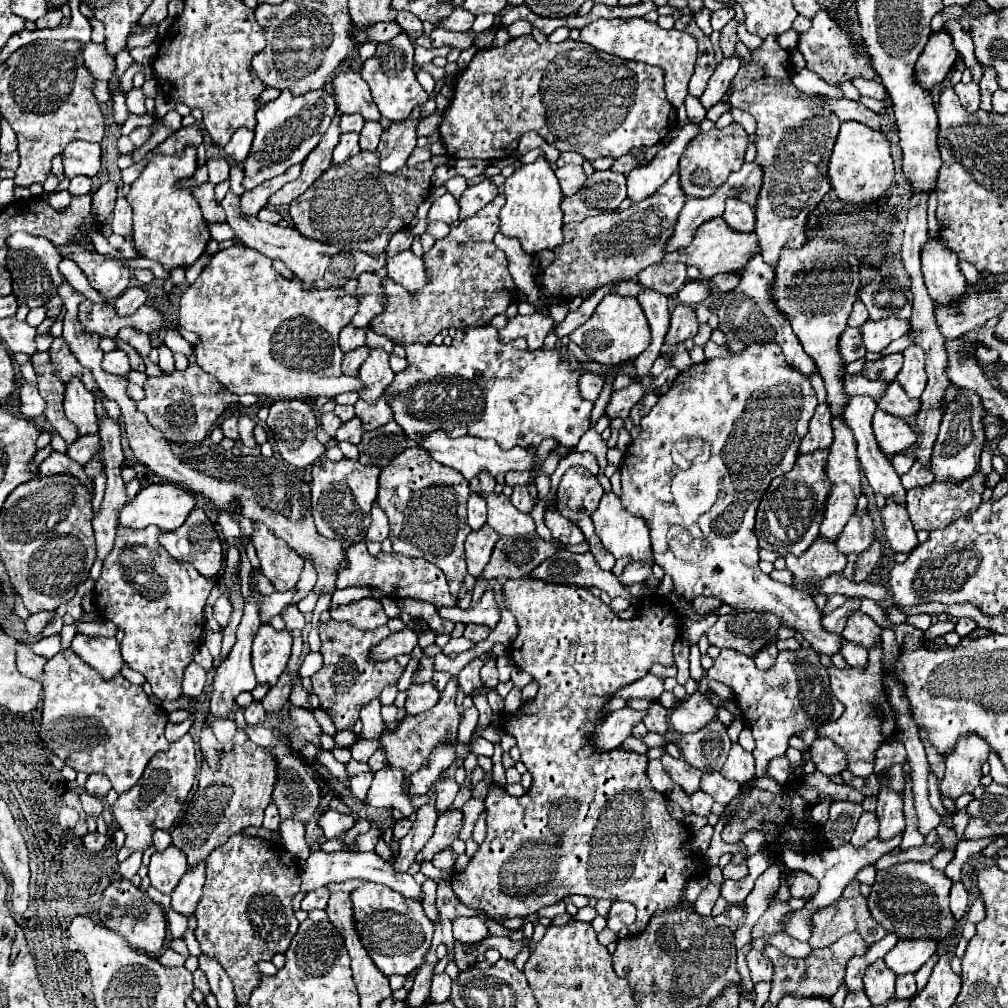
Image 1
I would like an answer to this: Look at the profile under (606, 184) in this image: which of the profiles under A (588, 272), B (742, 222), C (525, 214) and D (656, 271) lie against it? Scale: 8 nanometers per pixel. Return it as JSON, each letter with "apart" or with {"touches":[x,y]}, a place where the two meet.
{"A":{"touches":[590,216]},"B":"apart","C":{"touches":[561,209]},"D":"apart"}

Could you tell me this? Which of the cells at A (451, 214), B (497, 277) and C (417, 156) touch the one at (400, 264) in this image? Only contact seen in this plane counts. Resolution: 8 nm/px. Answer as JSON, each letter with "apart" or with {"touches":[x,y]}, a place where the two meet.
{"A":"apart","B":{"touches":[407,289]},"C":"apart"}

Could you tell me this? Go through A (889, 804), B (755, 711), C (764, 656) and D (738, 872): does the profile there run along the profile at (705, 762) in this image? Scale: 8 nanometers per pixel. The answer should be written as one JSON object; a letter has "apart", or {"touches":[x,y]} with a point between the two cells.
{"A":"apart","B":"apart","C":"apart","D":"apart"}

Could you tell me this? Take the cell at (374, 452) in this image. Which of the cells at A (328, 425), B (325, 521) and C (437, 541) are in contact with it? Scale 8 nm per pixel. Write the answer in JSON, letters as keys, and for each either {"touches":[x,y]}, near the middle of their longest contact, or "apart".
{"A":"apart","B":{"touches":[369,464]},"C":{"touches":[396,456]}}

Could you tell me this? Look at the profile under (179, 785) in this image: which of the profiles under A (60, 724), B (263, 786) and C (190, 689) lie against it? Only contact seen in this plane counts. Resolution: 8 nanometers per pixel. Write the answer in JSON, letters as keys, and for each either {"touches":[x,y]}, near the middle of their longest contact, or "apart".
{"A":{"touches":[144,769]},"B":{"touches":[197,770]},"C":"apart"}

